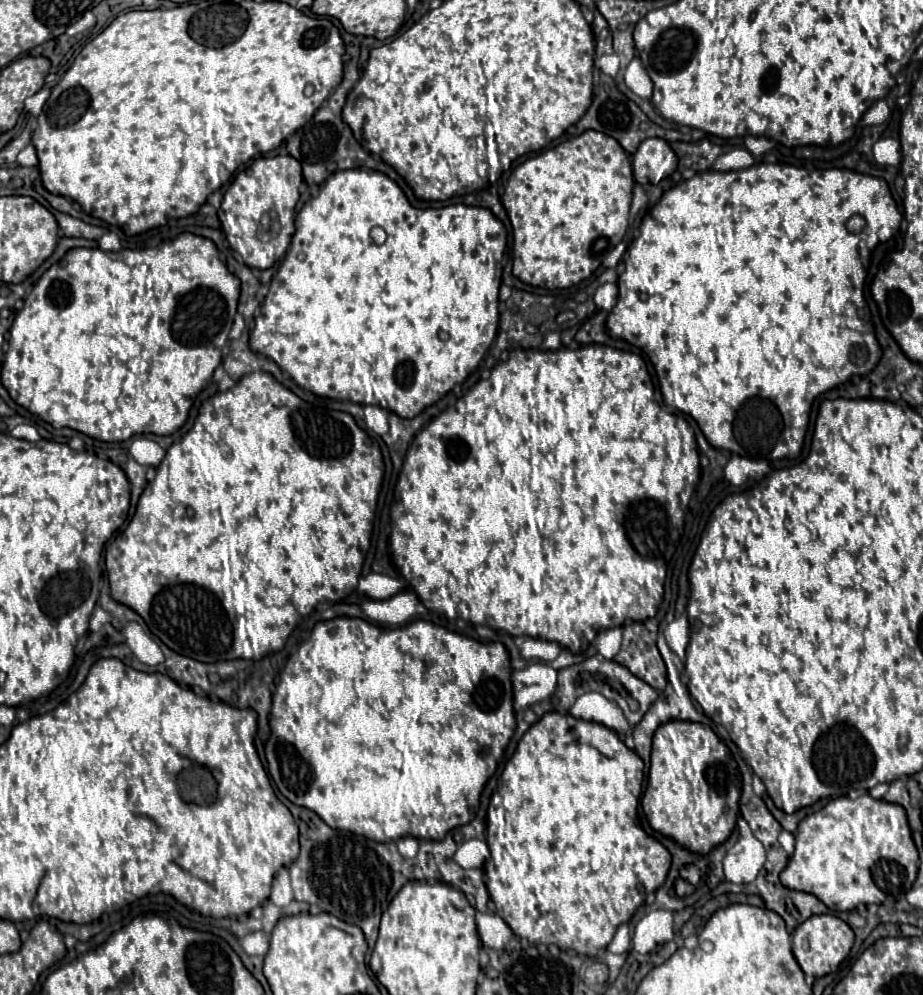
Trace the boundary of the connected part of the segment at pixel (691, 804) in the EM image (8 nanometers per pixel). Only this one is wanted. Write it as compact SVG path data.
M672 719L656 729L648 785L642 795L642 809L654 831L674 835L678 843L686 843L694 851L722 843L736 827L740 787L736 761L708 725Z

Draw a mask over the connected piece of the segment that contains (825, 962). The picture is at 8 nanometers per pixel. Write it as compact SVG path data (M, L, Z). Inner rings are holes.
M812 915L804 923L800 923L792 935L792 951L802 967L802 971L808 977L824 977L838 969L838 965L844 961L844 957L850 953L854 943L854 931L844 923L842 919L834 915Z

